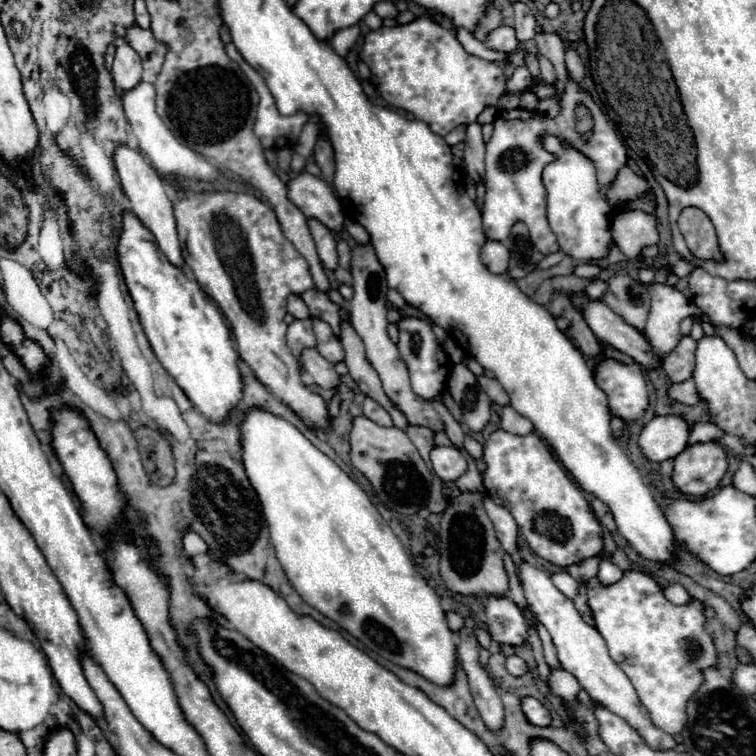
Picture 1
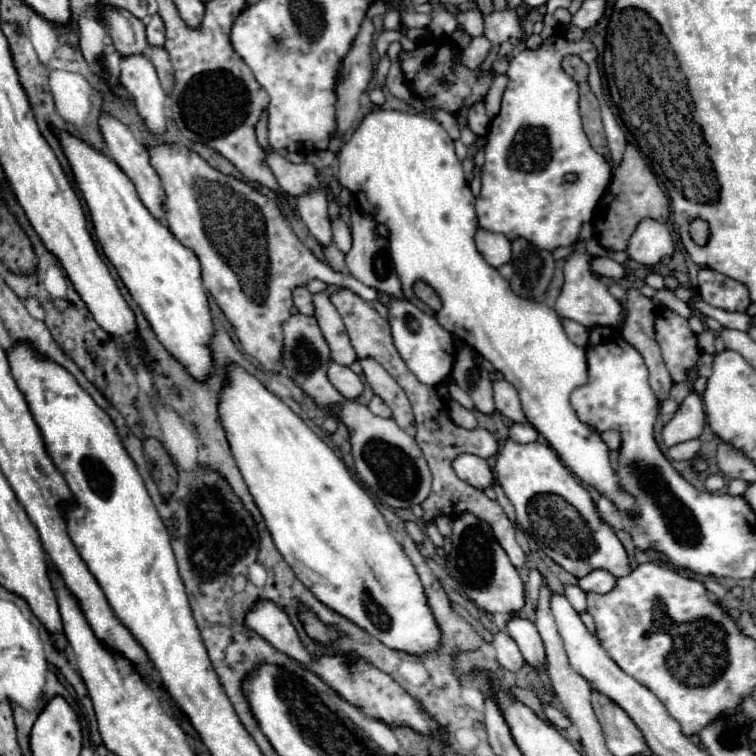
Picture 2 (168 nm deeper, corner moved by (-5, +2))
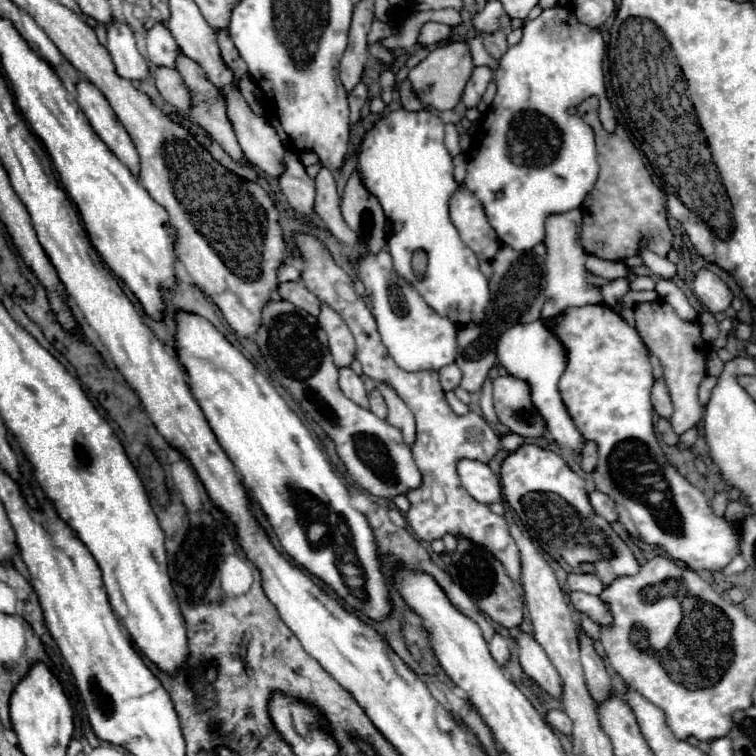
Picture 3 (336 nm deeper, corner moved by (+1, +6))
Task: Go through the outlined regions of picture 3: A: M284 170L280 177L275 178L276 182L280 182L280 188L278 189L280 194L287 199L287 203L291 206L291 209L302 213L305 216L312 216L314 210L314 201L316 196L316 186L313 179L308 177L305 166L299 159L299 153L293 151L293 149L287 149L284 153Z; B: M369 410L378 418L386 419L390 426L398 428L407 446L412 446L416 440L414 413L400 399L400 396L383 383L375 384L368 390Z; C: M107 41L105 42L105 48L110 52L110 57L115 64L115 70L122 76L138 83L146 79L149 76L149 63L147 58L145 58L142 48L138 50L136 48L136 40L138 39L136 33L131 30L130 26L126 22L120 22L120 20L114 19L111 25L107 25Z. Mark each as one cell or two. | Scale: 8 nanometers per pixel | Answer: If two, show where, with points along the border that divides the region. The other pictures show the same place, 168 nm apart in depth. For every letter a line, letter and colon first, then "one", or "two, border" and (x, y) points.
A: one
B: two, border (375, 386), (385, 401), (387, 408), (386, 418)
C: one

